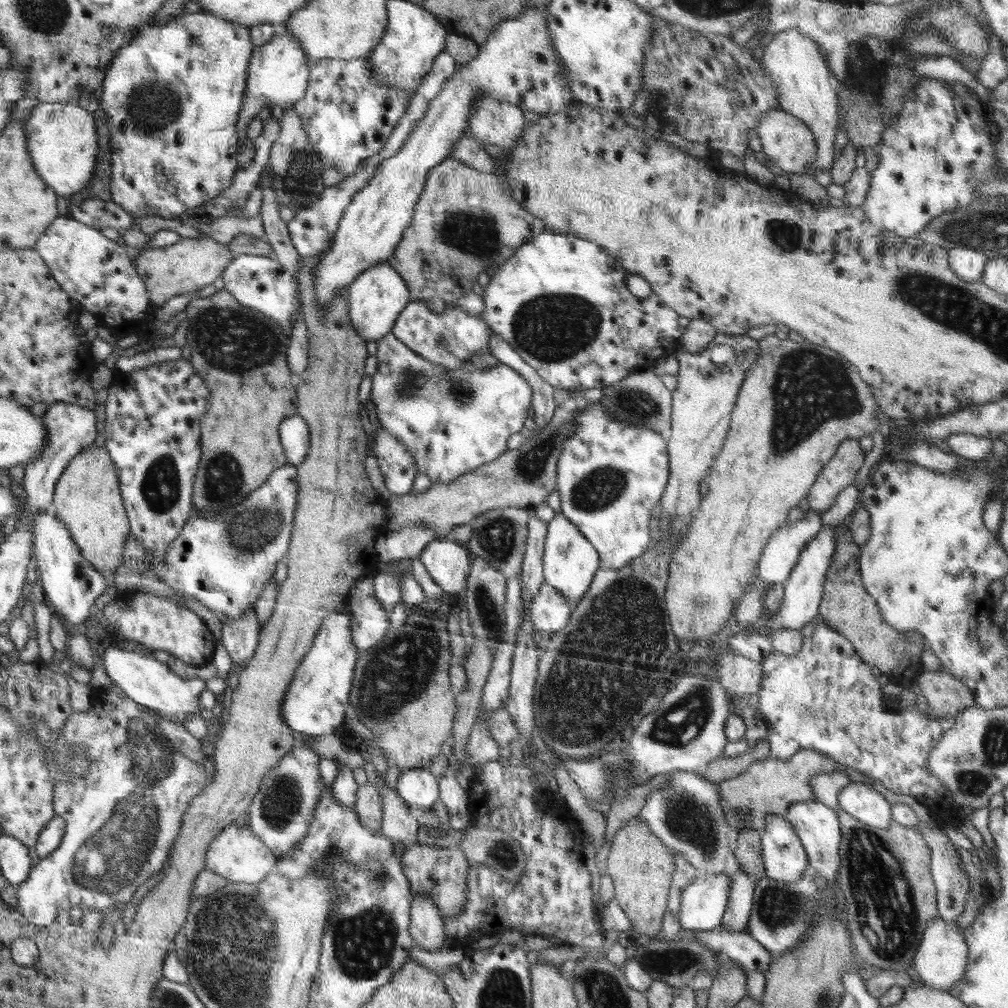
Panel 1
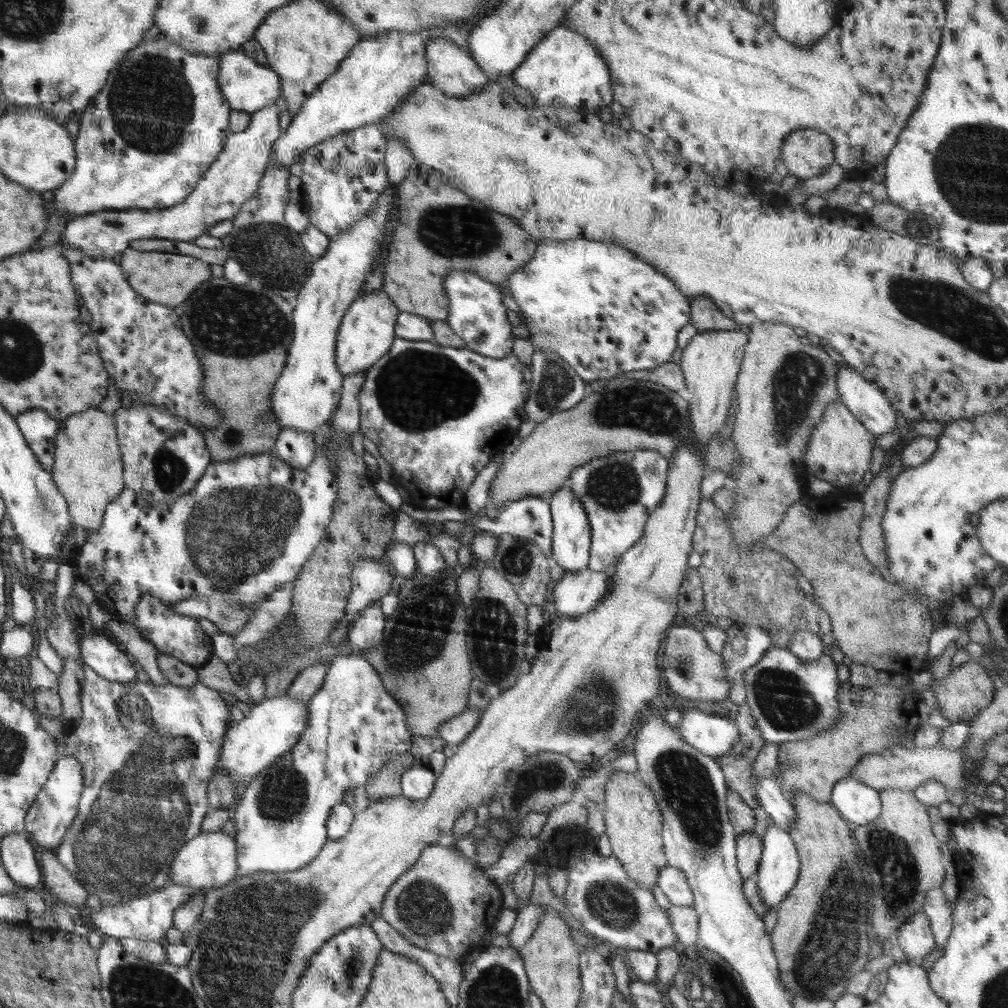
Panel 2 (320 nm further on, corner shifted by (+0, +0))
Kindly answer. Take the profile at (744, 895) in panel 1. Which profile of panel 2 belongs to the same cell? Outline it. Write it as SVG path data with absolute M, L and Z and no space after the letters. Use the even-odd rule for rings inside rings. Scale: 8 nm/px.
M748 831L736 837L737 868L743 880L752 878L758 871L762 856L761 839L758 831Z

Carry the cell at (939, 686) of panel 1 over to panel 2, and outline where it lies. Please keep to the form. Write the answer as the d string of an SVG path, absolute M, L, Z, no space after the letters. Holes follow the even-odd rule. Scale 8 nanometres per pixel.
M972 660L958 666L958 668L952 668L950 671L950 674L942 679L933 679L933 685L930 690L936 693L936 706L952 723L960 722L961 720L971 722L994 698L997 684L993 674L987 671L984 665L976 664Z

